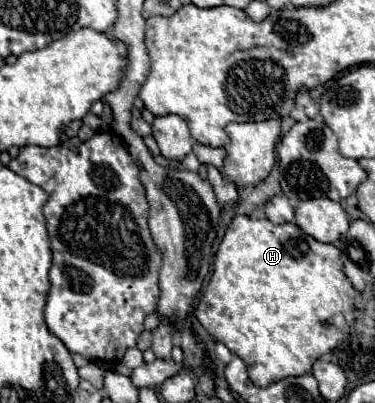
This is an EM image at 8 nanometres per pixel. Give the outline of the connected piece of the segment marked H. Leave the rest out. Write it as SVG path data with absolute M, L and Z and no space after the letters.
M235 215L231 225L227 227L225 231L225 237L217 249L217 255L215 255L215 271L213 271L213 277L195 309L195 317L199 319L199 323L209 331L209 335L215 339L215 341L221 341L223 345L229 347L231 353L235 353L237 357L245 359L245 365L247 365L247 371L249 371L249 379L257 385L257 387L267 387L275 381L281 381L285 377L299 377L299 375L305 375L311 371L311 365L325 353L331 353L335 347L339 347L347 335L349 335L349 329L355 321L355 297L357 297L357 289L351 285L351 281L347 279L347 275L343 273L343 261L341 261L341 251L335 247L335 245L327 245L327 243L319 243L317 239L305 235L299 231L297 225L293 223L285 223L281 227L269 223L267 219L251 219L251 217L245 217L245 215Z

